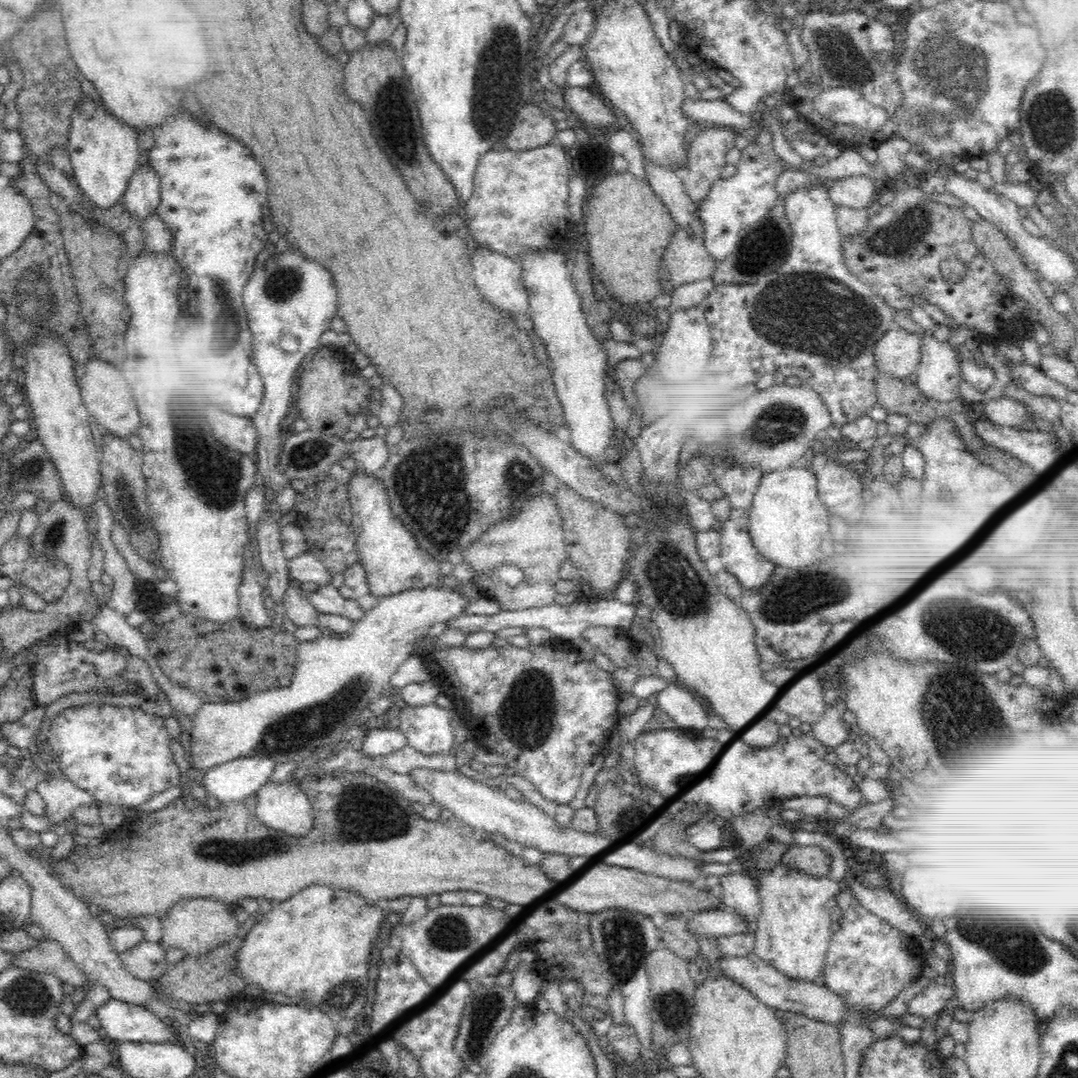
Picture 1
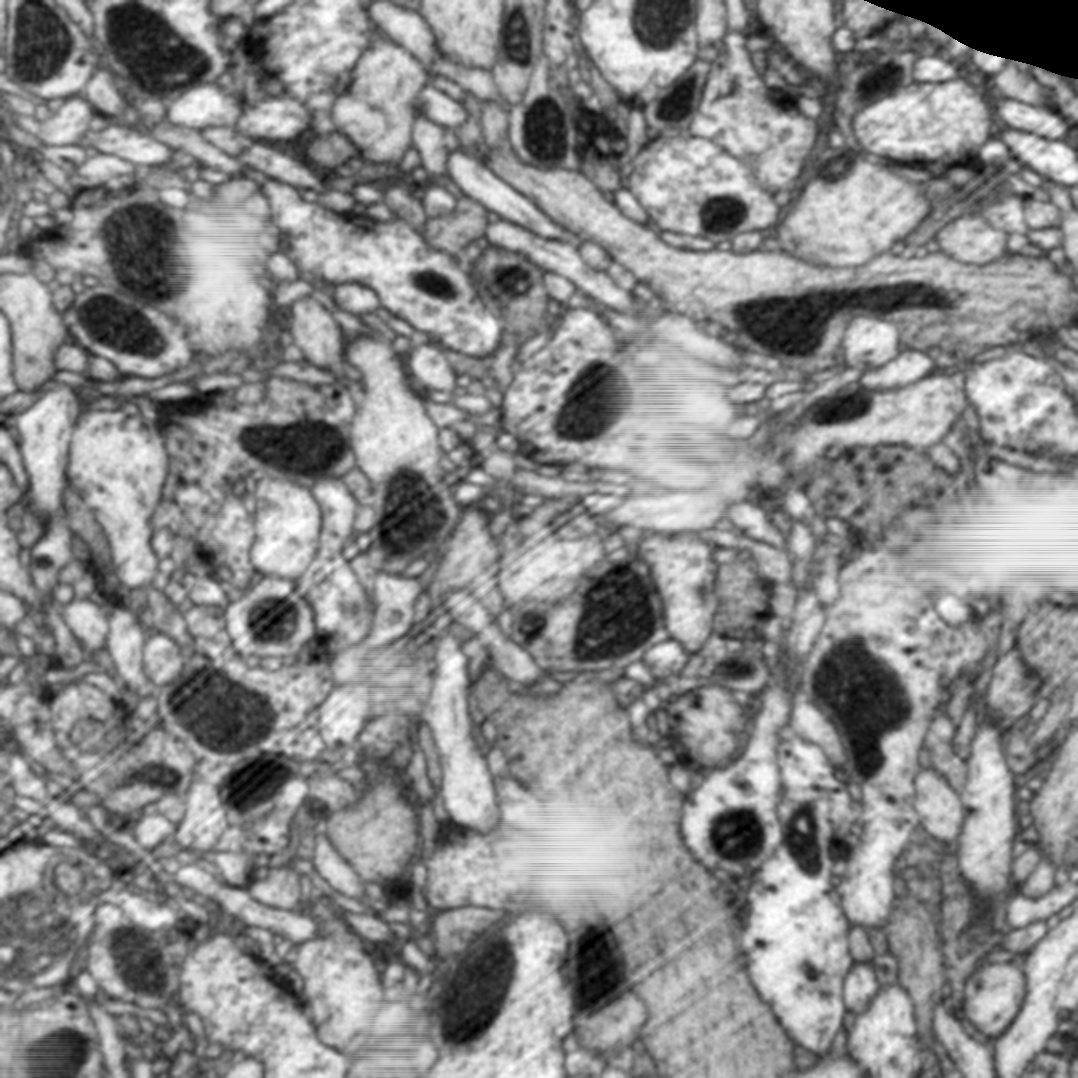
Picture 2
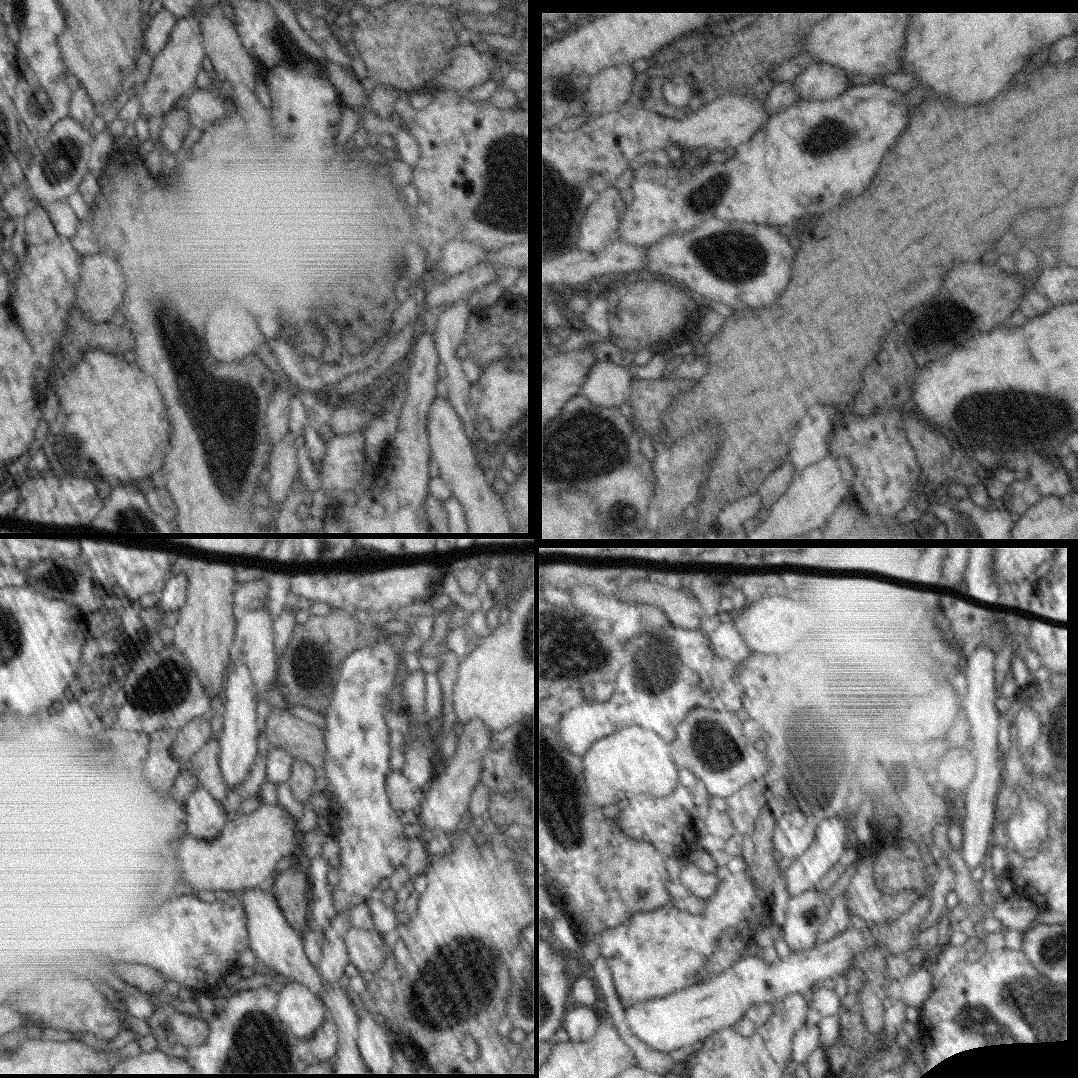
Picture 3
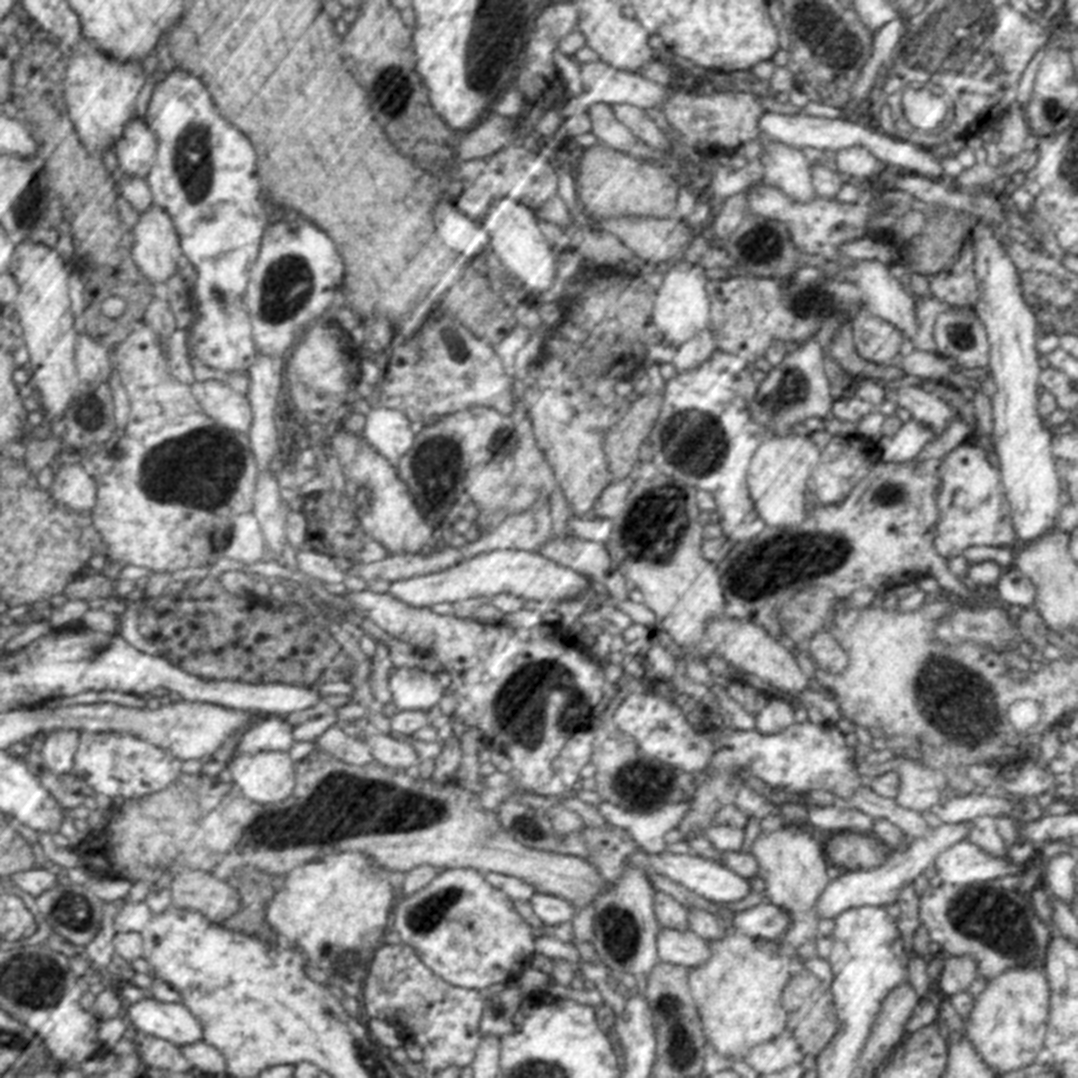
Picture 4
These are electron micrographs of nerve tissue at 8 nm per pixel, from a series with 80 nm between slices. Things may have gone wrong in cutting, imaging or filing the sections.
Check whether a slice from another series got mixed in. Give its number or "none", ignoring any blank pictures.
none

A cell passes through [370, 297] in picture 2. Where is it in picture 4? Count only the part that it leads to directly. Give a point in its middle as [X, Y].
[780, 715]

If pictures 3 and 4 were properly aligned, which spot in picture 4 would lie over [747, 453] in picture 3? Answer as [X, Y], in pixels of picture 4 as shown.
[475, 314]

